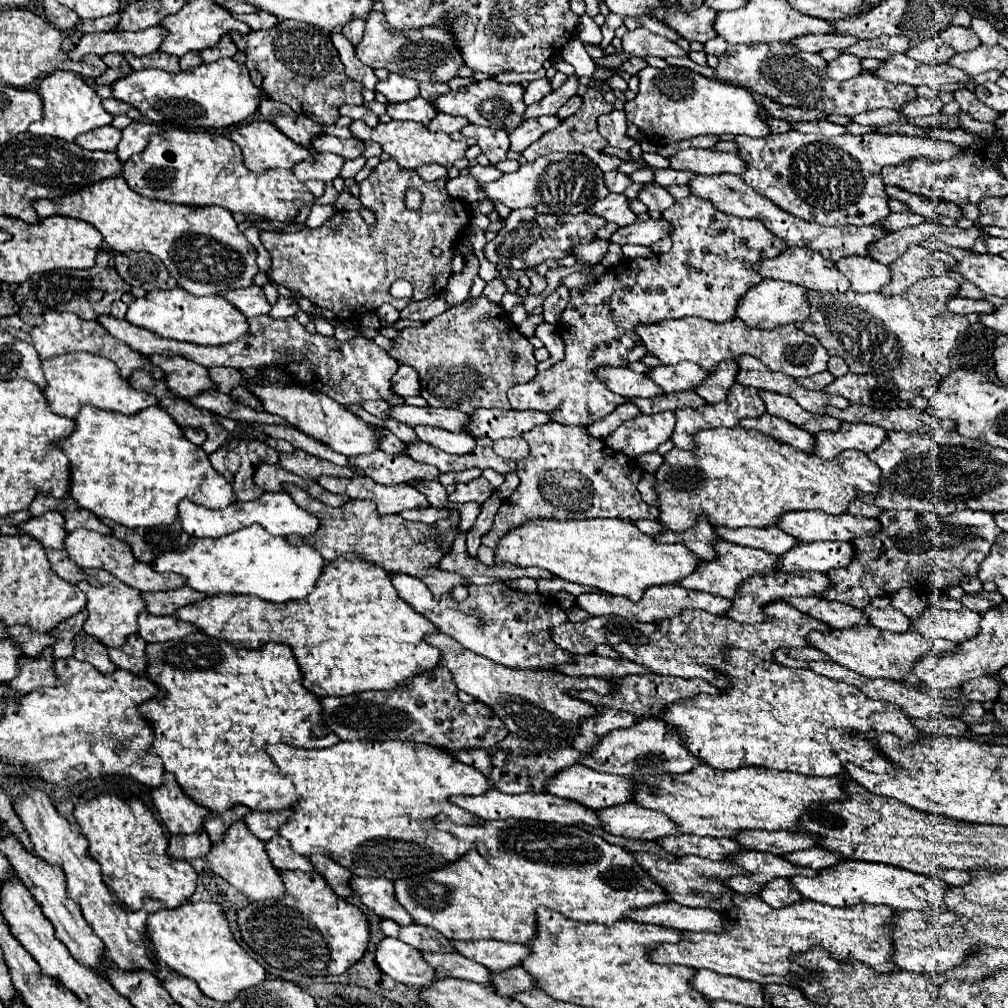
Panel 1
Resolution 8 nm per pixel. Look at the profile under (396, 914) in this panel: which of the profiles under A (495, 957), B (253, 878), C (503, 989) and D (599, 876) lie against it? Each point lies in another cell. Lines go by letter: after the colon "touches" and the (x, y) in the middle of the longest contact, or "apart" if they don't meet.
A: apart
B: apart
C: apart
D: touches (401, 904)

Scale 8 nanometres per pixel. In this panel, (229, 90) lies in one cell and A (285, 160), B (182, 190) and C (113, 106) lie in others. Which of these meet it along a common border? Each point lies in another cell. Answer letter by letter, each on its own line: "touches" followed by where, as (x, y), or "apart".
A: touches (237, 125)
B: touches (188, 130)
C: touches (129, 104)

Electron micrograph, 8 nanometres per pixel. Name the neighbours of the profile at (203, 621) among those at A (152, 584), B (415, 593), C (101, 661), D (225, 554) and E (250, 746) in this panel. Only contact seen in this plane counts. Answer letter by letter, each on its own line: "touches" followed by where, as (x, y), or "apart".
A: apart
B: touches (412, 606)
C: apart
D: touches (271, 601)
E: touches (259, 647)

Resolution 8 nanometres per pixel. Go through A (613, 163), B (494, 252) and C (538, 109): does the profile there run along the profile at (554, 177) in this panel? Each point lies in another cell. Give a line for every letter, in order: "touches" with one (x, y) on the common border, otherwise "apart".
A: touches (593, 162)
B: touches (525, 207)
C: apart

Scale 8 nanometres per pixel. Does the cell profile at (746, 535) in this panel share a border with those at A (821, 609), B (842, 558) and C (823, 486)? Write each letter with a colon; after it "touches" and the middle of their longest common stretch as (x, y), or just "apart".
A: apart
B: touches (789, 549)
C: touches (746, 526)

